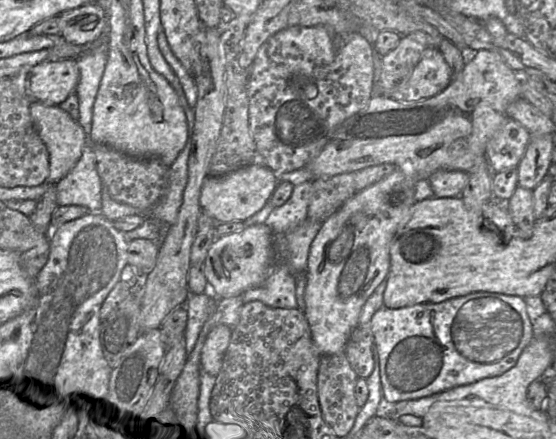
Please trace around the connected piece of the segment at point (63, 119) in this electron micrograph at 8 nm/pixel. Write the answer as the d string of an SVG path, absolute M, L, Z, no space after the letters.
M35 101L30 103L29 110L34 127L48 150L49 175L47 182L56 184L73 169L83 148L88 144L88 136L77 120L73 119L59 105L44 105Z

